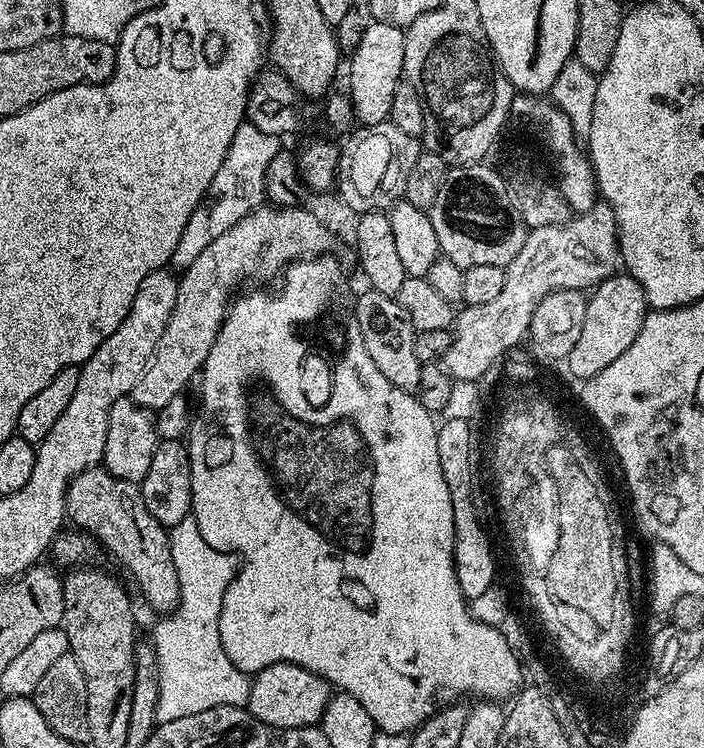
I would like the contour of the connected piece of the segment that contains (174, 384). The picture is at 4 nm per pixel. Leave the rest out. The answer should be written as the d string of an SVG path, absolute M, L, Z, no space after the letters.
M304 206L255 208L242 218L242 222L230 226L226 234L214 238L214 242L198 254L198 259L183 269L179 277L178 302L174 302L170 322L162 338L158 338L154 354L132 387L130 398L133 403L157 412L171 398L181 395L192 379L197 379L210 354L210 346L214 346L214 338L218 338L220 323L228 314L230 301L239 284L247 280L272 280L276 275L277 279L288 265L325 255L331 249L328 248L332 244L331 230L306 209Z

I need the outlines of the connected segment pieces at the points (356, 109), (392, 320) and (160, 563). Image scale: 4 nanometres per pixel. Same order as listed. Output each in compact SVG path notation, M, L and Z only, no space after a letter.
M373 22L363 35L358 46L350 52L352 61L347 61L347 95L352 97L352 115L364 126L383 124L390 114L390 102L394 99L394 89L404 76L404 37L405 29L393 24Z
M364 290L360 297L355 297L354 311L356 321L362 334L362 342L366 346L366 354L374 366L389 382L394 382L398 390L415 393L420 381L420 359L414 354L414 342L416 341L416 329L412 327L406 310L402 310L399 302L386 294L378 294L371 290Z
M103 466L87 468L68 483L66 516L77 529L83 530L112 551L121 566L132 575L138 591L156 614L171 614L180 603L178 570L174 570L174 554L168 537L169 529L163 528L146 510L140 486L134 480L119 480Z

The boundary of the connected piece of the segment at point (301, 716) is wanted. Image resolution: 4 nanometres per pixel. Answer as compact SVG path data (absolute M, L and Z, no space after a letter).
M290 662L271 664L251 677L246 711L275 728L311 728L319 725L334 695L328 681Z

